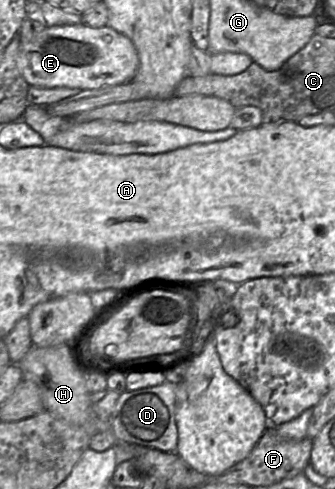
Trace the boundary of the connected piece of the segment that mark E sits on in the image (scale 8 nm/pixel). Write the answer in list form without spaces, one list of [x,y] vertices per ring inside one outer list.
[[[62,25],[46,27],[30,42],[20,43],[16,64],[29,86],[96,90],[131,82],[139,58],[132,41],[112,28]]]

